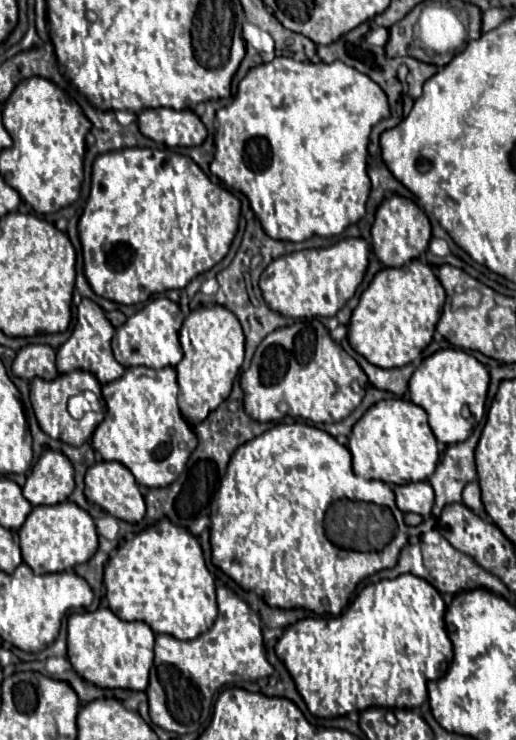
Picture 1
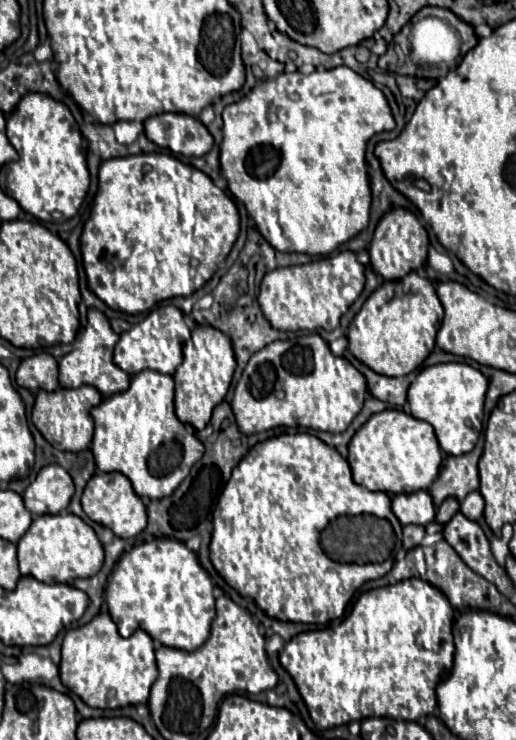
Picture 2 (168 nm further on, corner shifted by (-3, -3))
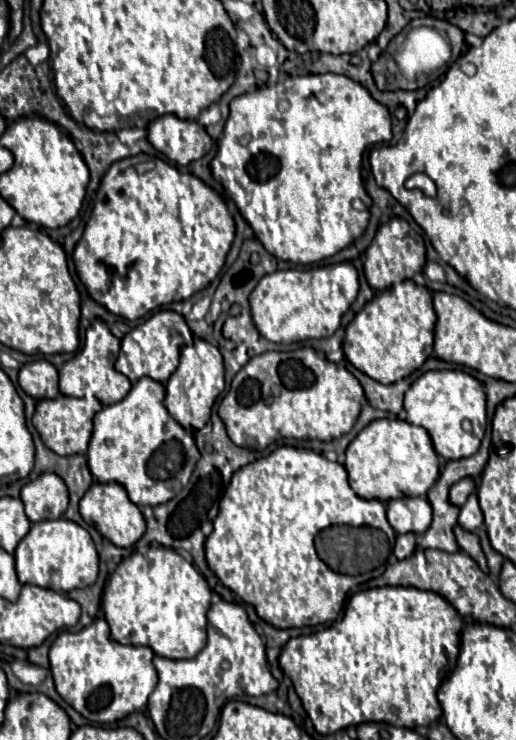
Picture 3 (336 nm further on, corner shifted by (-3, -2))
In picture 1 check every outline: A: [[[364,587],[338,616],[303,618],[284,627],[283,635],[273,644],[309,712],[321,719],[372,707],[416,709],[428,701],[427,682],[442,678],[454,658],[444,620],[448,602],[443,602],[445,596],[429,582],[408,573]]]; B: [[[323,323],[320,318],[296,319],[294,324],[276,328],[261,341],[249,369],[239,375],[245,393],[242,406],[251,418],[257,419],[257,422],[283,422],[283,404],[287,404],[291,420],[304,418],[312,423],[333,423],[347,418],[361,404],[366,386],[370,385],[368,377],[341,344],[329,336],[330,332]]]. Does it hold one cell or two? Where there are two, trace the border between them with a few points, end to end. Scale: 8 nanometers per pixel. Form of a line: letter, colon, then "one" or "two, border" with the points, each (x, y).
A: one
B: one

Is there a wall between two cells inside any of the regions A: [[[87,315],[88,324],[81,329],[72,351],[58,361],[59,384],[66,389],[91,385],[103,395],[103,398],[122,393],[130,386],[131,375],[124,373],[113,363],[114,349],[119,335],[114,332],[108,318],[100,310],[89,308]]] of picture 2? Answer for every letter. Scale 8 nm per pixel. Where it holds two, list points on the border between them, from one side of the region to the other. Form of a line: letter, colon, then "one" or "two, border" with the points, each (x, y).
A: one

